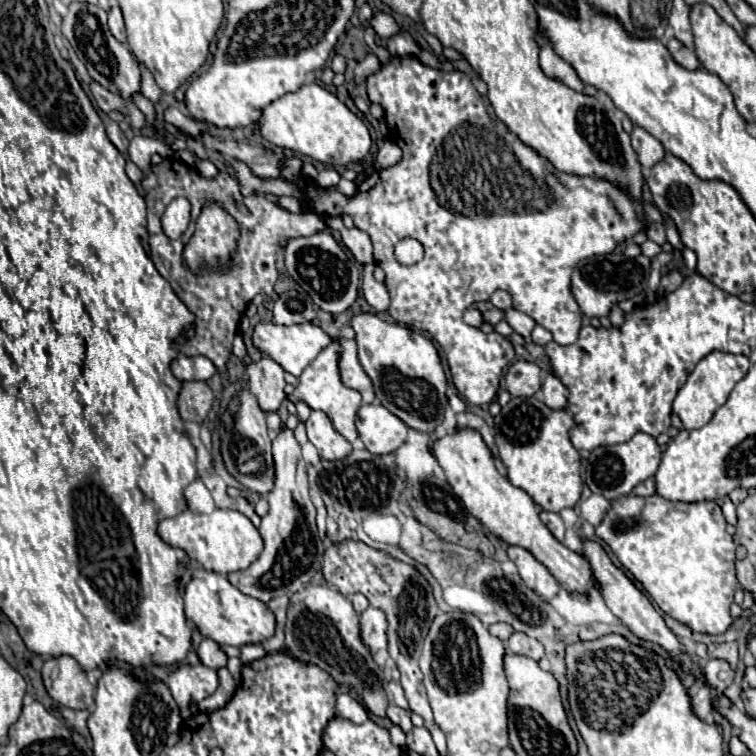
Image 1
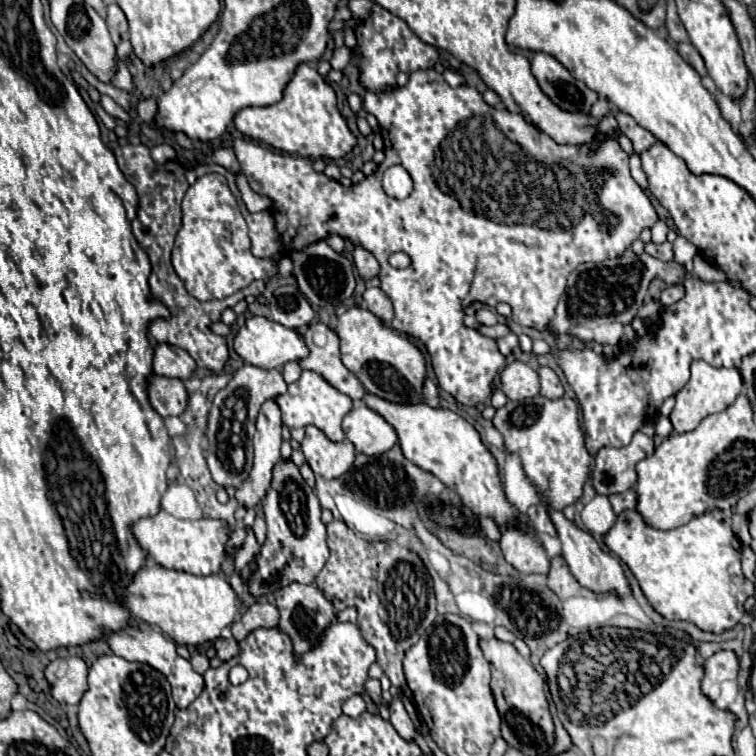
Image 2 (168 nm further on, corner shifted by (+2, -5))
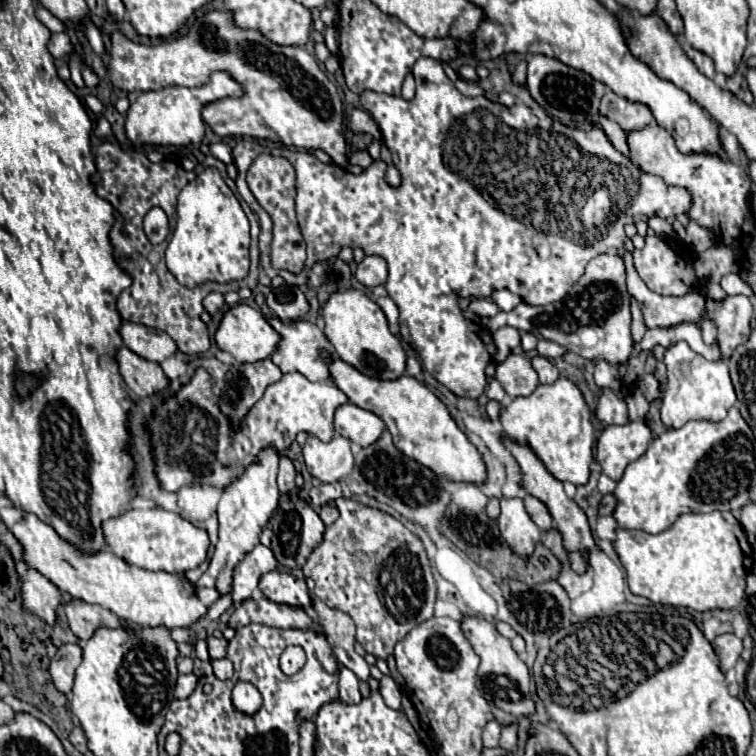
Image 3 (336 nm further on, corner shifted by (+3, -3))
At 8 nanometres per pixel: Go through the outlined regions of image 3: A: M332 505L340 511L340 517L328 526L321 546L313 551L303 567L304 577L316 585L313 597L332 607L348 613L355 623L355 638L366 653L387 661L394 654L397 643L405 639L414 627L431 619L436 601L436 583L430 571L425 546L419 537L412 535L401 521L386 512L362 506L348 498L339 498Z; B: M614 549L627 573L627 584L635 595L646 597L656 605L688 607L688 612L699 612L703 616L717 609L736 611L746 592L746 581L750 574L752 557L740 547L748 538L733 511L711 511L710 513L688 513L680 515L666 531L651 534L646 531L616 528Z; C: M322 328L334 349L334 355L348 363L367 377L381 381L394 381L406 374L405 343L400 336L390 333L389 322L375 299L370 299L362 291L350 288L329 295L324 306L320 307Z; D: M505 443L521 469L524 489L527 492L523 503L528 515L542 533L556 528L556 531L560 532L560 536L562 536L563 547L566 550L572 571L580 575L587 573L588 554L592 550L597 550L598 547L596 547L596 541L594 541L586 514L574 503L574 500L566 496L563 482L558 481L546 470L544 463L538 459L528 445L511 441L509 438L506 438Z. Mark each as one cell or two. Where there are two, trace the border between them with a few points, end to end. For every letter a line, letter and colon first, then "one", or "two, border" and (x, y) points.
A: one
B: one
C: one
D: two, border (527, 494), (532, 494), (545, 506), (551, 517), (553, 527)

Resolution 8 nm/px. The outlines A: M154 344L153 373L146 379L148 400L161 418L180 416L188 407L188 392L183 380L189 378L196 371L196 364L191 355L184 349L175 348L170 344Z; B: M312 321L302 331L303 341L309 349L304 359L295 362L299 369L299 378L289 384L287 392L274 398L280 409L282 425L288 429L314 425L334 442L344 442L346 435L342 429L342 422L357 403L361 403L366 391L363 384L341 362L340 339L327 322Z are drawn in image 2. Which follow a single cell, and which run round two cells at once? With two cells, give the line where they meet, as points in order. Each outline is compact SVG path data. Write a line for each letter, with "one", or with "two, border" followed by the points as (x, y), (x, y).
A: two, border (153, 373), (177, 377), (182, 380)
B: two, border (299, 370), (314, 370), (356, 403)

